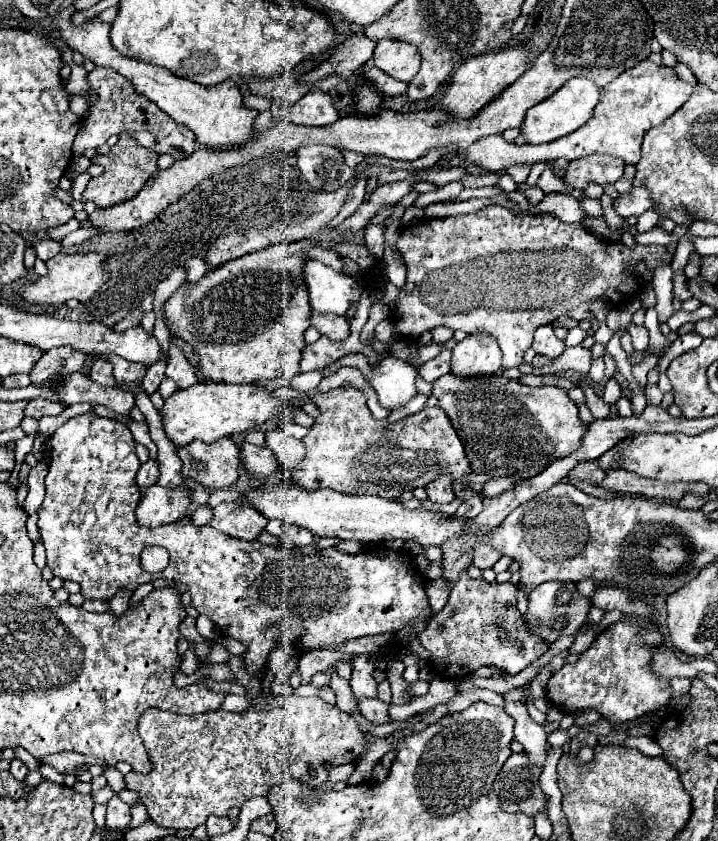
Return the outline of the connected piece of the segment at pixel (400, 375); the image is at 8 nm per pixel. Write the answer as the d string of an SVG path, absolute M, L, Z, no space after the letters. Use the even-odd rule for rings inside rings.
M361 353L348 354L329 364L325 369L324 377L328 377L345 366L354 366L363 373L365 380L377 392L379 402L385 408L395 410L401 404L409 402L417 394L417 390L415 390L417 370L401 358L389 356L381 362L381 366L377 370L370 370L365 355Z

